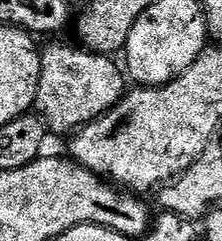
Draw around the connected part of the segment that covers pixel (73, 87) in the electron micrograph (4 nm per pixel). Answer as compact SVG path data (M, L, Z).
M50 45L41 50L42 70L34 109L51 134L77 133L97 117L103 117L128 92L127 78L113 56L91 53L84 47L74 45Z

